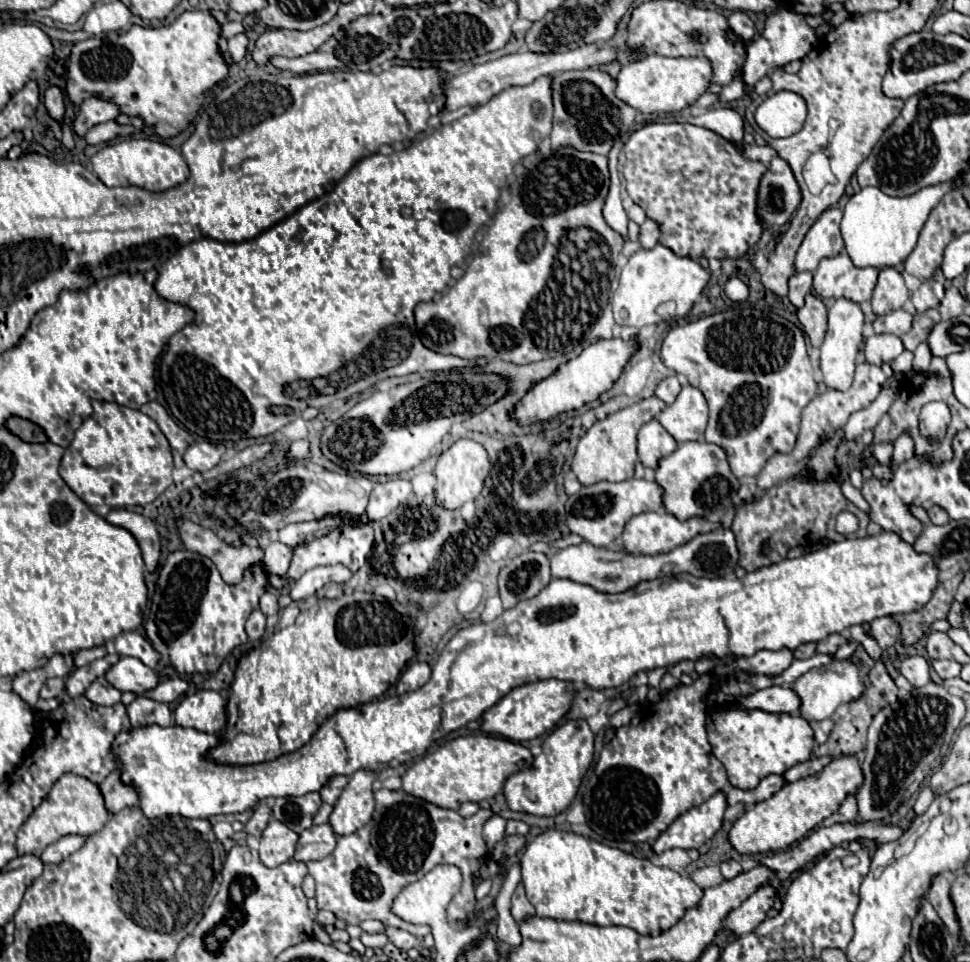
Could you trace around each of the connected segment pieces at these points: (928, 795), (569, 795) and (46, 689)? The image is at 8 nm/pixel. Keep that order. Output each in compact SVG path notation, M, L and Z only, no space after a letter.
M924 787L924 789L920 791L916 803L914 803L914 811L916 811L916 815L922 815L922 813L930 807L930 803L934 801L934 797L936 797L936 795L932 793L932 789L930 789L930 787Z
M570 719L564 725L556 727L542 743L542 755L536 757L534 765L510 775L504 785L504 795L508 799L508 807L512 811L526 811L538 817L558 815L578 793L584 773L588 771L594 759L594 739L596 733L590 729L584 719Z
M48 679L40 691L42 699L54 699L60 697L64 691L64 679Z

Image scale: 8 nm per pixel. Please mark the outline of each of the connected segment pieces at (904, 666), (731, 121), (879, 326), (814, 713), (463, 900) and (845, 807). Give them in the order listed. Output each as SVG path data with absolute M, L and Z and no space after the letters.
M906 657L900 663L900 673L912 683L912 687L920 689L930 683L930 663L924 657Z
M732 107L708 109L704 115L696 117L696 125L716 131L734 145L740 145L744 141L744 119Z
M902 309L876 317L874 321L874 333L892 333L896 337L902 337L906 331L910 331L910 327L912 327L912 315Z
M832 661L830 665L822 665L818 669L804 673L802 677L798 677L794 681L792 689L800 697L800 715L806 721L822 721L822 719L828 719L840 703L860 697L862 691L864 691L864 683L862 683L862 677L860 677L856 663L852 663L852 661Z
M378 789L374 797L376 811L368 825L348 837L338 837L338 845L328 857L306 863L308 873L316 881L318 909L332 911L350 925L360 925L364 919L378 919L384 925L424 937L430 933L428 925L414 925L396 917L392 913L392 901L400 889L418 881L436 865L452 863L462 871L462 889L448 907L448 919L468 921L478 905L472 875L480 871L490 853L482 839L482 827L492 817L492 811L480 809L472 817L462 817L458 811L442 809L414 795L406 795L404 791L390 789Z
M849 795L840 805L832 817L824 819L824 825L835 825L837 823L852 822L858 819L858 807L856 807L855 795Z

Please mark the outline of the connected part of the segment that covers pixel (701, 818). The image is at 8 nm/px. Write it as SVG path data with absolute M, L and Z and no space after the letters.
M720 791L702 805L688 809L654 841L654 853L660 855L662 851L674 847L698 849L702 843L712 839L712 835L722 827L726 807L726 795Z

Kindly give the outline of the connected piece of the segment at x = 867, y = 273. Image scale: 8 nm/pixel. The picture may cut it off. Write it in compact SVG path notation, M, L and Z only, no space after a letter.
M846 253L822 259L814 273L814 291L820 297L846 297L854 303L868 301L876 285L878 269L856 267Z

